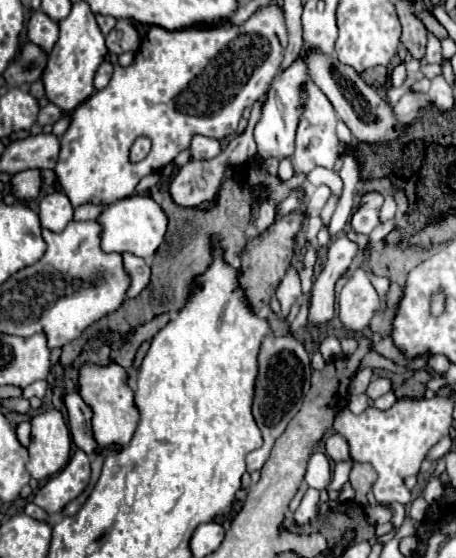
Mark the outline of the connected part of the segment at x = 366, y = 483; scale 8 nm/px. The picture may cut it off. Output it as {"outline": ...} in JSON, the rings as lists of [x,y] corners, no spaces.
{"outline":[[[363,463],[363,465],[353,465],[349,483],[351,483],[351,487],[355,489],[355,501],[357,501],[357,503],[367,505],[367,493],[371,491],[375,479],[377,479],[377,473],[375,473],[373,467],[369,467],[367,463]]]}

